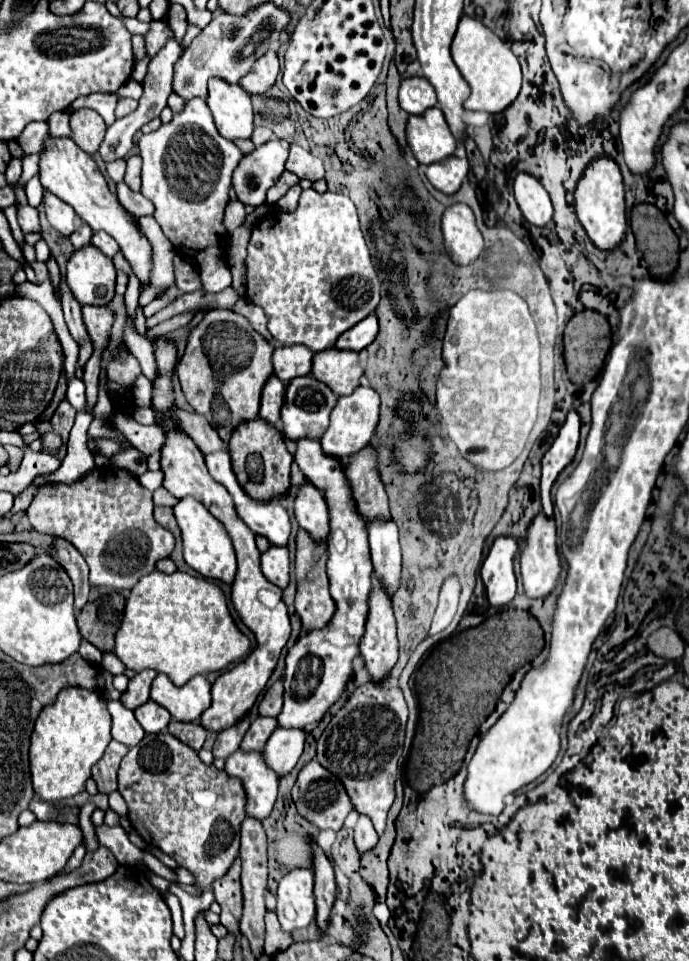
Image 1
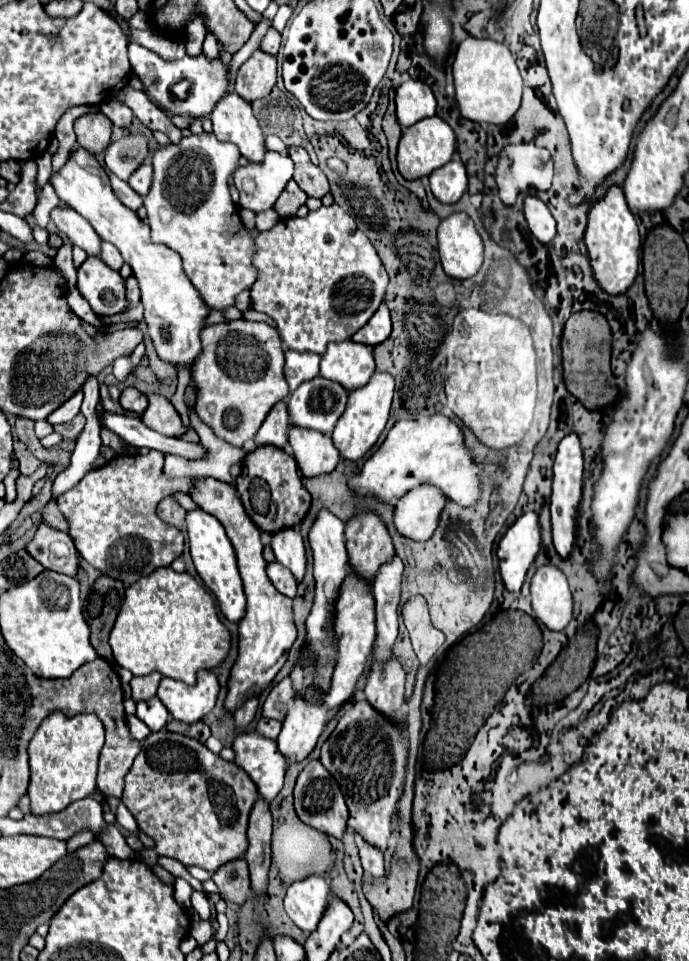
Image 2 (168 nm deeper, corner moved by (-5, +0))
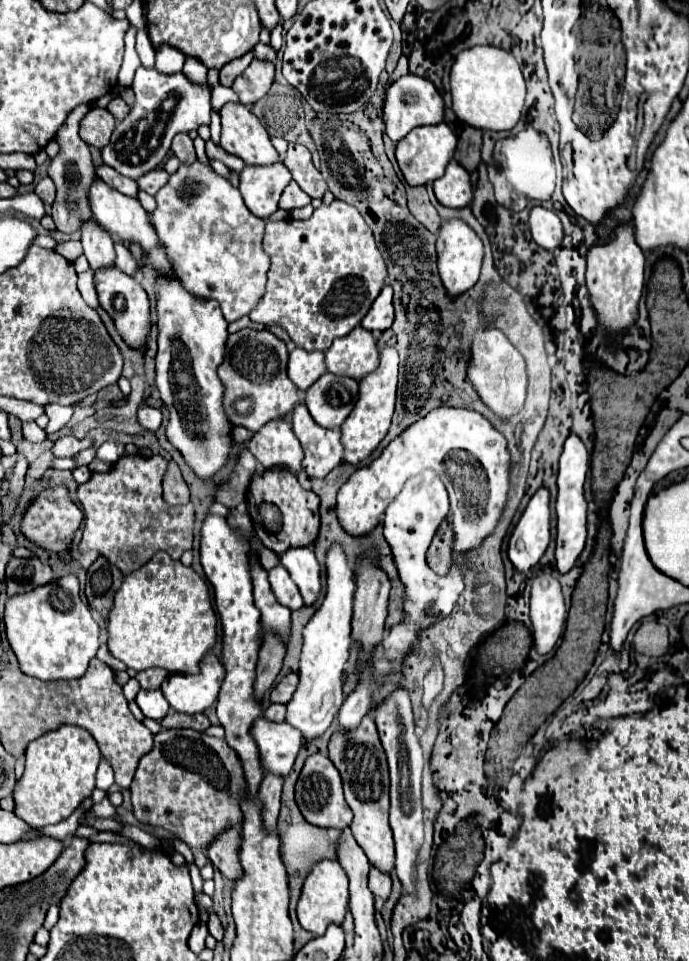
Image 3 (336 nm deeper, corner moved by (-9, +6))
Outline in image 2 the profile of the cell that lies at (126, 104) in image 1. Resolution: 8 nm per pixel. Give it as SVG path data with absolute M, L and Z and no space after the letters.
M118 100L102 102L102 104L98 106L98 110L100 110L102 114L106 114L106 116L112 120L112 124L118 126L118 128L128 128L130 122L132 122L132 110L130 110L128 106L124 106L122 102L118 102Z

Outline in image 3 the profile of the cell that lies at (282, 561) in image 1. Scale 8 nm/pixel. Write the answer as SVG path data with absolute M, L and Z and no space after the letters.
M278 564L276 568L272 568L272 570L268 572L268 580L270 580L270 584L272 584L272 592L276 594L276 598L278 598L284 606L288 606L290 610L298 610L298 608L304 606L302 596L300 596L300 590L298 590L298 586L292 582L292 578L290 578L288 570L284 570L284 566Z

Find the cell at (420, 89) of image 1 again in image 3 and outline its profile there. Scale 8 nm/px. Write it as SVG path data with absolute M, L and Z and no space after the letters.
M406 74L388 86L386 100L384 100L384 122L386 122L384 132L394 142L404 138L414 126L438 124L442 122L442 118L444 118L444 100L430 80L414 76L414 74Z

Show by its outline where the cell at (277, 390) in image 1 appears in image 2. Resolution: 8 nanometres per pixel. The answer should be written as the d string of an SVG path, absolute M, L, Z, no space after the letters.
M278 402L270 414L266 416L264 424L260 426L254 442L256 446L276 446L276 448L286 448L288 436L288 408L284 402Z

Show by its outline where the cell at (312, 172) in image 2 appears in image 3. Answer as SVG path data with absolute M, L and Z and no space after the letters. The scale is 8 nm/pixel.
M290 144L284 164L290 168L292 178L298 182L298 186L312 198L322 198L328 190L326 180L322 178L320 170L312 164L312 154L302 144Z

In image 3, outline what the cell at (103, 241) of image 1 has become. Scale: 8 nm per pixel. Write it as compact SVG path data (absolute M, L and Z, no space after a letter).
M116 242L116 266L118 266L122 272L130 274L130 276L134 276L134 274L138 272L136 260L132 258L130 250L128 250L122 242Z

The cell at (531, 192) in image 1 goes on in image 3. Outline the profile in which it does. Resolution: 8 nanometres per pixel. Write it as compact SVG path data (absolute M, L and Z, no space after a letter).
M542 206L532 208L530 230L532 230L534 242L546 250L554 250L556 246L560 246L562 236L564 236L560 218L552 210L546 210Z

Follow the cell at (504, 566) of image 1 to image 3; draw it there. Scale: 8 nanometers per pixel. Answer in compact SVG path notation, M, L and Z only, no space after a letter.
M540 488L528 502L514 532L508 540L508 558L514 568L526 574L534 568L550 542L550 508L548 490Z

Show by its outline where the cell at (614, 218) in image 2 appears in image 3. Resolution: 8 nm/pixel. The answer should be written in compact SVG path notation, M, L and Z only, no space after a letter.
M630 222L618 224L604 242L594 244L588 250L586 264L588 264L586 286L592 298L592 306L598 312L600 326L610 334L626 330L638 318L638 300L644 288L644 264L646 264L644 252L634 238L634 226Z

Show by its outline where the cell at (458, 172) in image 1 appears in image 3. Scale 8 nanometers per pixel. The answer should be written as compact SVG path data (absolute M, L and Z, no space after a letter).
M450 160L444 176L434 180L434 194L438 202L448 208L468 206L472 202L472 184L468 172L456 160Z

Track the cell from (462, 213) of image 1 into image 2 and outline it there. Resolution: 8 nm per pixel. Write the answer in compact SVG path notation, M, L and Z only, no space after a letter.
M458 212L438 226L438 252L444 272L454 280L472 278L482 266L482 238L468 214Z

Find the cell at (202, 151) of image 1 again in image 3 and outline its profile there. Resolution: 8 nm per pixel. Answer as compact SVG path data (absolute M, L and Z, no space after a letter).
M194 160L192 164L180 164L180 168L170 174L170 180L158 190L154 198L158 206L152 212L152 224L158 232L160 242L166 246L168 258L172 258L174 270L184 282L186 290L196 292L200 298L218 300L226 322L248 316L260 300L260 294L264 294L266 272L270 268L270 258L262 250L266 222L246 208L240 190L234 188L228 178L220 176L210 164L202 164L200 160Z

